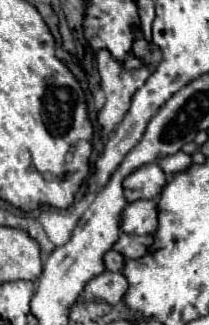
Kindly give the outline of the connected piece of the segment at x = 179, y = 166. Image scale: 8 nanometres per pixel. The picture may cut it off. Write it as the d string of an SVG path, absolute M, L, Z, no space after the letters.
M176 152L176 154L164 156L164 158L158 162L158 166L166 172L166 176L178 174L178 172L186 170L190 164L192 164L192 158L190 158L188 154L184 154L184 152Z

